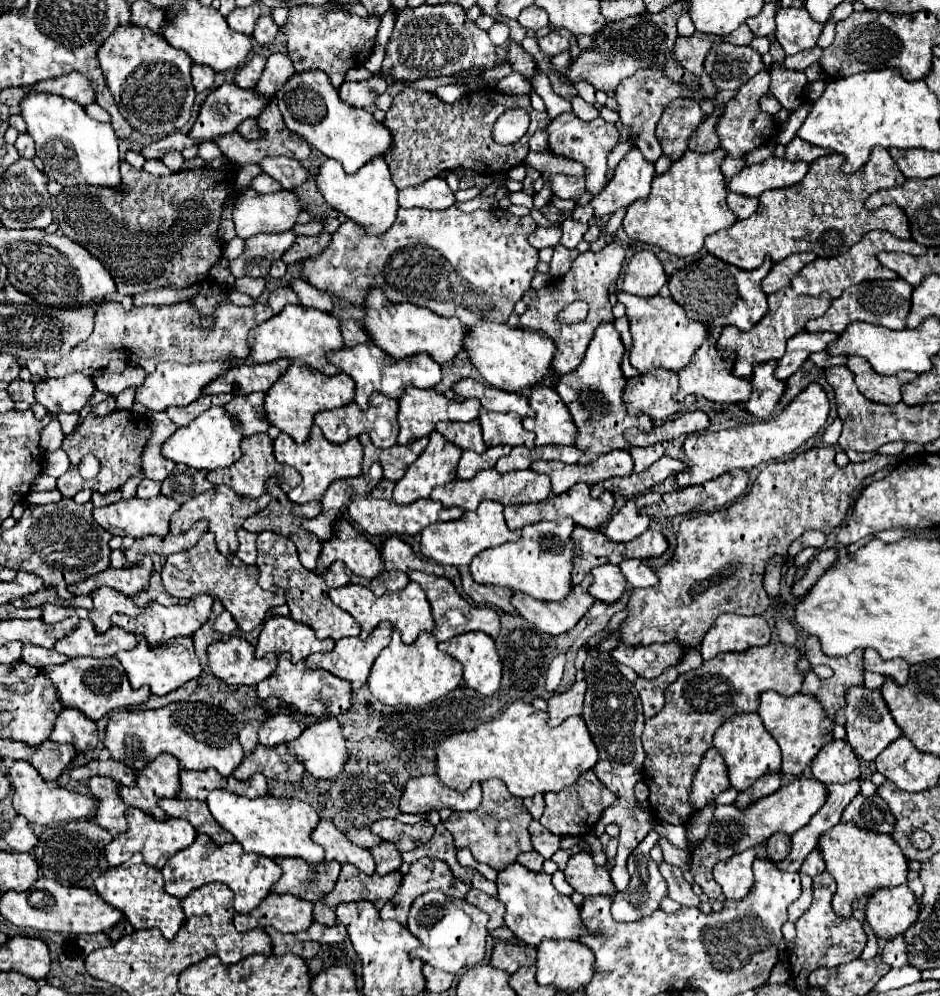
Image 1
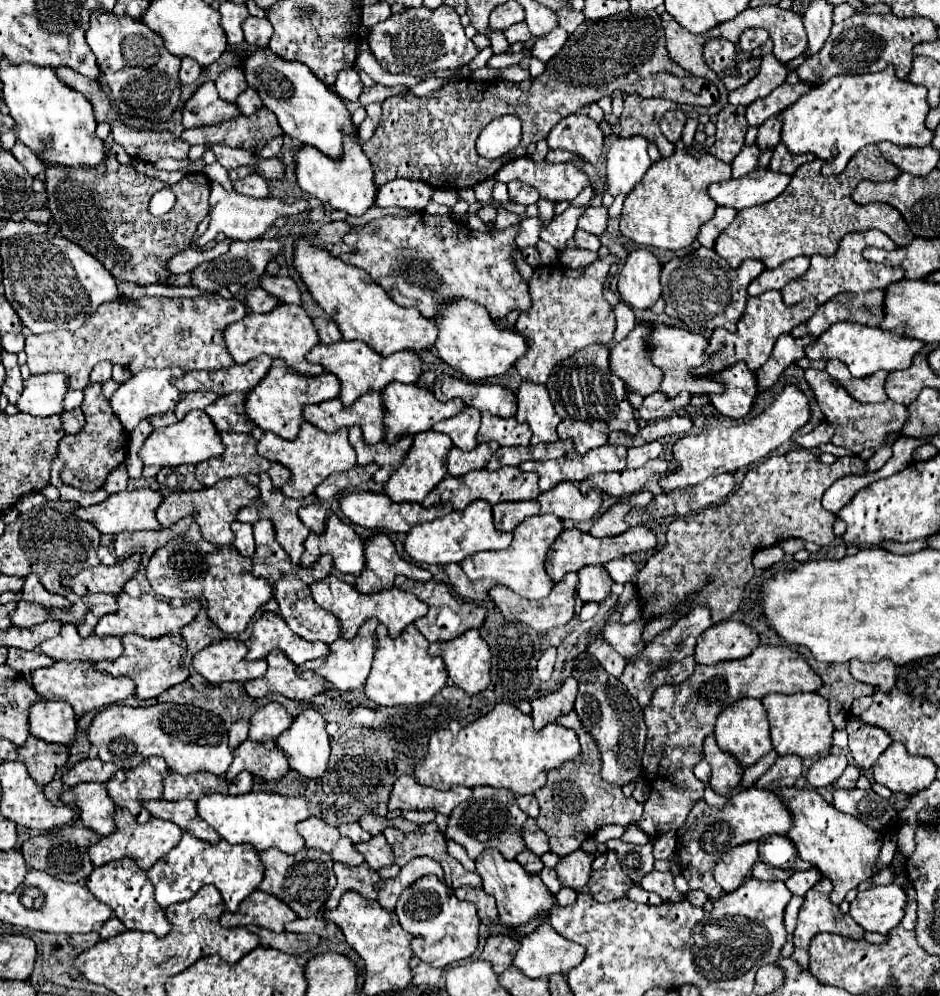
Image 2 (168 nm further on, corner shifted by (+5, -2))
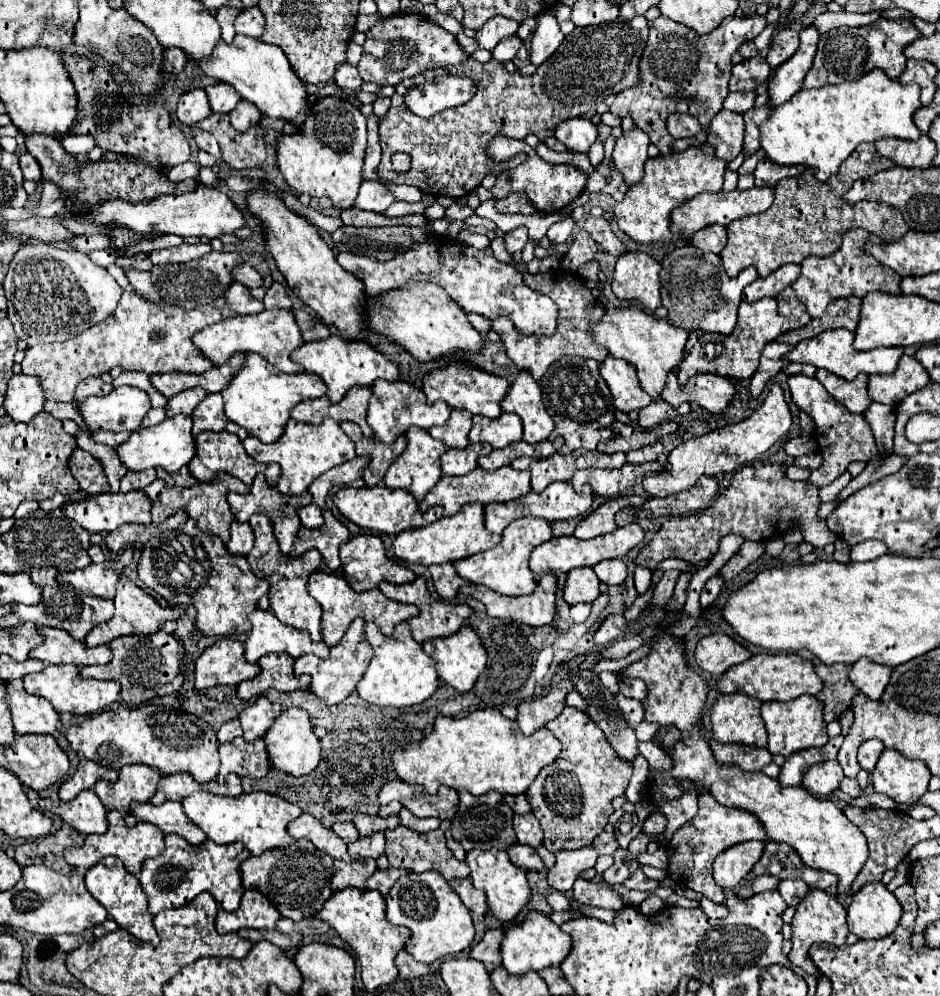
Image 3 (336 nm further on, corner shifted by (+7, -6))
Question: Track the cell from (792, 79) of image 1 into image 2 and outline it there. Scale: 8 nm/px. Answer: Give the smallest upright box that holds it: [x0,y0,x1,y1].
[755,116,781,152]

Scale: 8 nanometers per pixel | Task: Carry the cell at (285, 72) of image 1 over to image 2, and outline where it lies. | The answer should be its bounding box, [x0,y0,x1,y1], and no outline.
[235,88,263,116]

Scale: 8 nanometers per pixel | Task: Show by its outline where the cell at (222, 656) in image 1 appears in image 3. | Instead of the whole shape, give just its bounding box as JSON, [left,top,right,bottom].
[195,638,261,690]

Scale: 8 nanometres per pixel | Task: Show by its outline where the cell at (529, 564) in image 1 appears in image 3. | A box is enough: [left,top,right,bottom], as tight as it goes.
[453,518,553,596]

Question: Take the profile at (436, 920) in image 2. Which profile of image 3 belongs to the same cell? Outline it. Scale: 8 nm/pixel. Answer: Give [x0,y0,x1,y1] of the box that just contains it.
[387,870,475,964]

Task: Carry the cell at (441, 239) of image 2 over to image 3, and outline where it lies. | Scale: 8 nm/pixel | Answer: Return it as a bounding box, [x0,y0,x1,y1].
[337,234,557,334]

